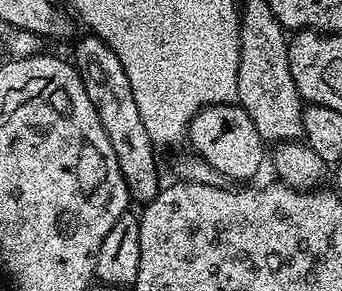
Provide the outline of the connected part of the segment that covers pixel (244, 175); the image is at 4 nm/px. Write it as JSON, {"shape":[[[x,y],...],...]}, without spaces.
{"shape":[[[238,103],[205,105],[192,116],[186,134],[192,140],[195,152],[210,166],[217,168],[229,182],[248,183],[252,176],[266,165],[266,143],[254,127],[254,119]]]}

